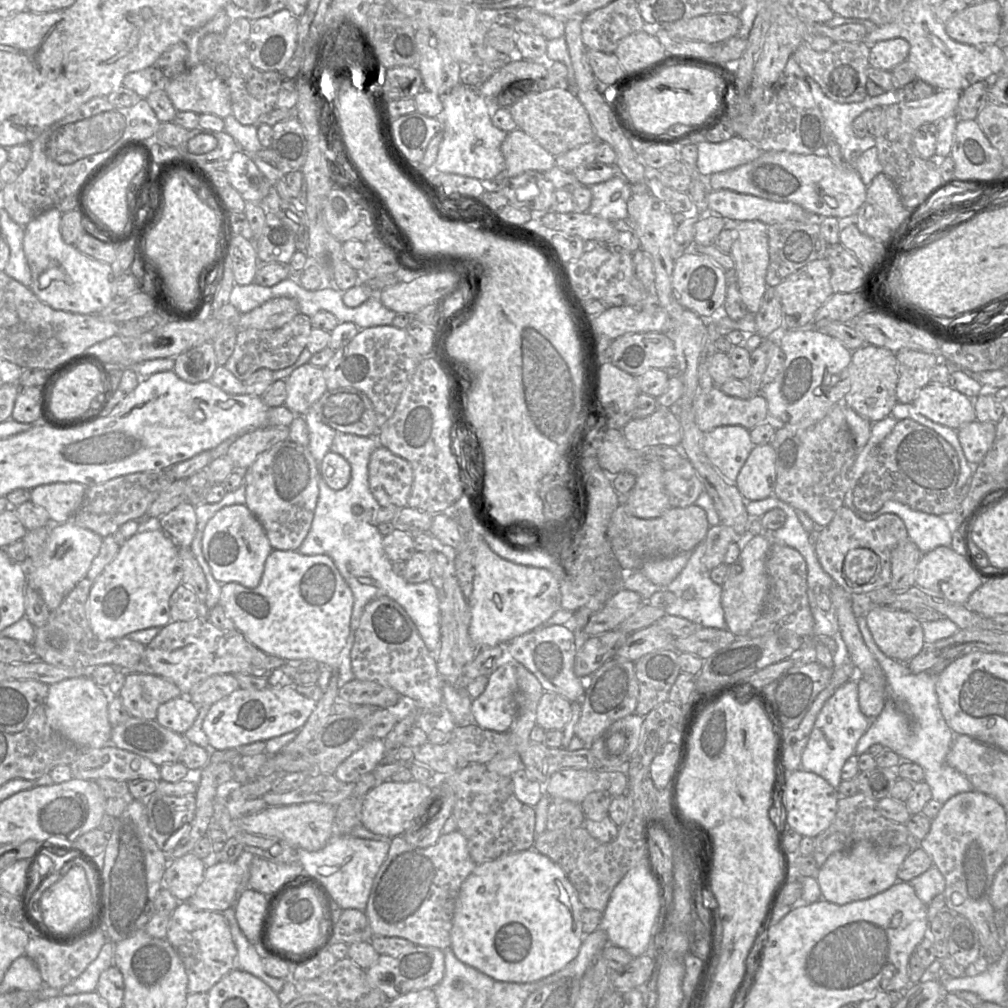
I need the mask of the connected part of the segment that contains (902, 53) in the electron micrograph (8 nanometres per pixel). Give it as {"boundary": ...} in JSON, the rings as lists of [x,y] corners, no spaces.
{"boundary":[[[902,38],[880,41],[870,49],[869,65],[879,70],[891,71],[907,60],[909,49],[909,43]]]}

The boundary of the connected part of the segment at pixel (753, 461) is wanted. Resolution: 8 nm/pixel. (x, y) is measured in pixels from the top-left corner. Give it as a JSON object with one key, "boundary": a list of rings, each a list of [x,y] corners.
{"boundary":[[[770,443],[755,445],[740,469],[736,486],[746,501],[773,495],[776,482],[775,452]]]}

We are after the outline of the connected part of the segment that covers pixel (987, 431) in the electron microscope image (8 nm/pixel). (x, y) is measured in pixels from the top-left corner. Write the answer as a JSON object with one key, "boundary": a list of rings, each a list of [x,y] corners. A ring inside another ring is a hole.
{"boundary":[[[974,420],[956,430],[967,460],[977,466],[993,445],[996,423]]]}

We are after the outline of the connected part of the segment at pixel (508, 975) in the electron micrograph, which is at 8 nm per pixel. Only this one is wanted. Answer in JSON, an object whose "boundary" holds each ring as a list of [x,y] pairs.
{"boundary":[[[528,849],[478,864],[465,879],[455,904],[450,950],[461,962],[495,980],[531,983],[572,962],[579,953],[583,938],[581,905],[574,886],[559,864],[534,849]]]}

